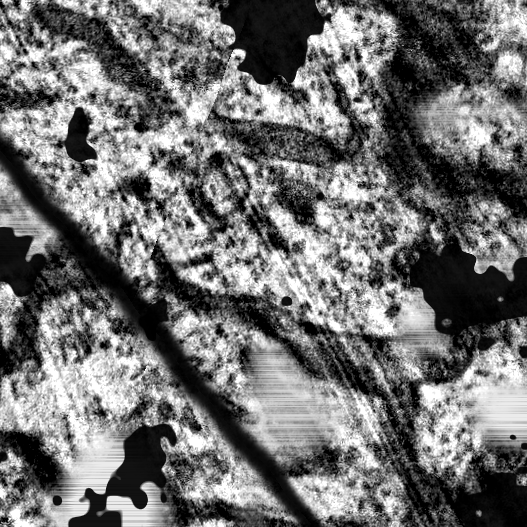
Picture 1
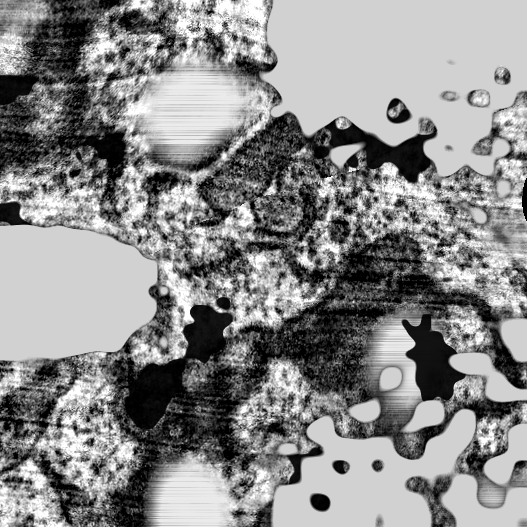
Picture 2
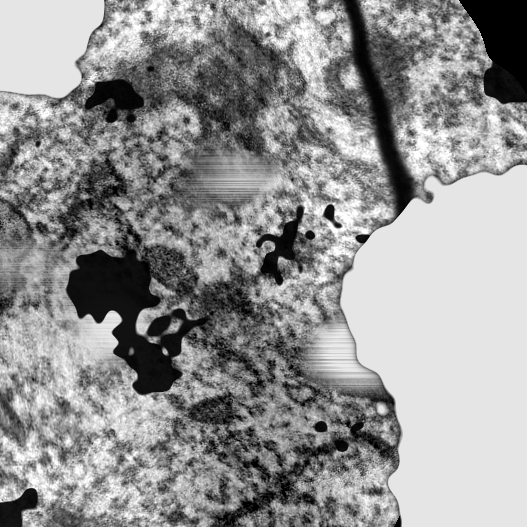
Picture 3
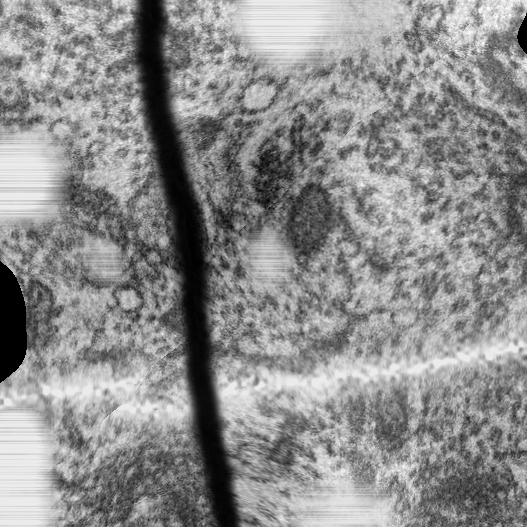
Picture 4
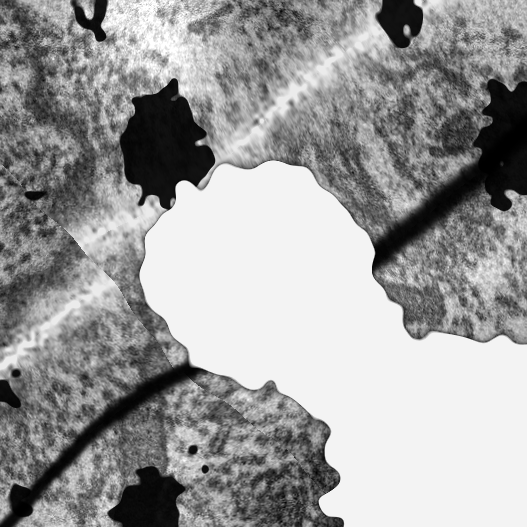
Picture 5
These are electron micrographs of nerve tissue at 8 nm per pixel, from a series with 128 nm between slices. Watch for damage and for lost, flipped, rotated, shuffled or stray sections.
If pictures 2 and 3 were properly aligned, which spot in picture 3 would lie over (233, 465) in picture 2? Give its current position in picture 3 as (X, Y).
(170, 92)

